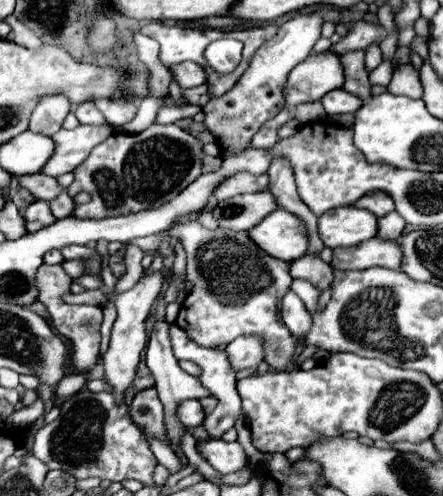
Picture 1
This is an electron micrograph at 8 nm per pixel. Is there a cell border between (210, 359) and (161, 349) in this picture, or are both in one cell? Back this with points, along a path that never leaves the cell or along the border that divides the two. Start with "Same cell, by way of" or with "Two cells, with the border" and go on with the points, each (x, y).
Two cells, with the border (172, 325), (170, 329), (171, 344), (173, 354), (175, 355), (175, 358), (178, 361)

